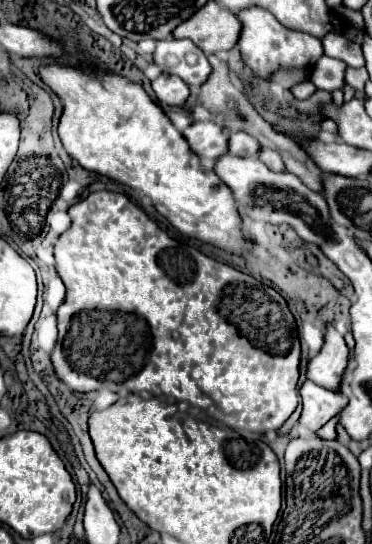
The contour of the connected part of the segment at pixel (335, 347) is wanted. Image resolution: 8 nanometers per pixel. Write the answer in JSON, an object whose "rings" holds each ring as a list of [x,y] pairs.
{"rings":[[[327,324],[323,348],[307,364],[307,378],[327,390],[337,390],[347,368],[347,360],[349,348],[343,336],[335,330],[333,324]]]}

